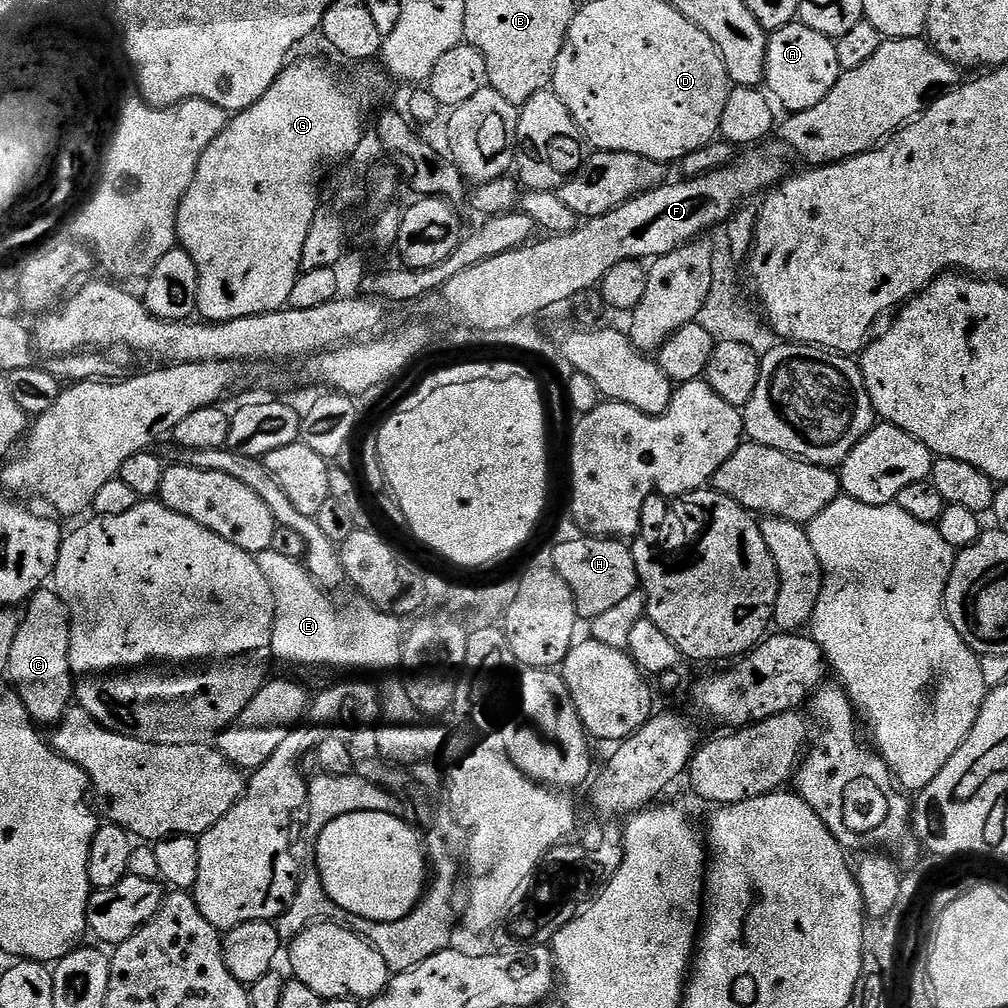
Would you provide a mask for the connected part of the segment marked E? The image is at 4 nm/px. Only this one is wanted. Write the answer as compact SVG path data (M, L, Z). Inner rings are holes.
M274 551L255 553L258 570L266 574L274 594L274 626L272 627L272 654L284 664L301 664L304 668L365 668L368 672L384 672L387 668L401 667L404 658L405 633L400 632L401 617L381 612L371 604L361 603L357 612L339 612L332 605L327 591L317 584L307 567L299 559Z

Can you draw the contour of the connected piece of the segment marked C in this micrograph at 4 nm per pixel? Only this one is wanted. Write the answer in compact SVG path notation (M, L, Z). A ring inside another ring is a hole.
M55 590L35 592L26 601L14 646L10 646L7 679L37 725L55 726L74 704L70 670L70 613Z

